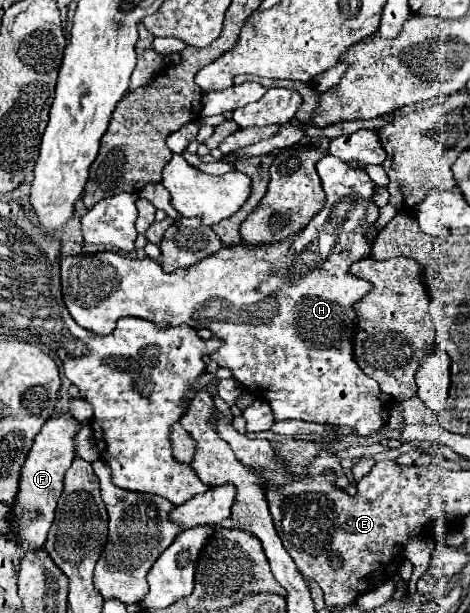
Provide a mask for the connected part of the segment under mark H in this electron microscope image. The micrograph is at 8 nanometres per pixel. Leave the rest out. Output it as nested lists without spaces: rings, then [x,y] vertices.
[[[325,155],[315,165],[323,191],[327,195],[325,207],[311,223],[295,237],[267,247],[223,247],[189,269],[163,273],[155,259],[131,259],[115,251],[97,251],[85,255],[71,255],[61,259],[63,301],[75,321],[87,331],[109,335],[121,317],[149,319],[157,325],[177,327],[189,325],[193,329],[209,329],[223,341],[221,349],[213,351],[211,361],[227,367],[233,379],[249,393],[265,399],[273,411],[275,421],[301,419],[337,427],[351,427],[359,437],[379,433],[389,421],[393,399],[381,395],[375,379],[367,377],[353,361],[353,335],[357,313],[353,305],[365,297],[371,283],[351,277],[349,267],[369,257],[369,239],[363,237],[363,227],[371,225],[379,207],[371,203],[375,183],[361,169],[353,169],[333,155]]]

